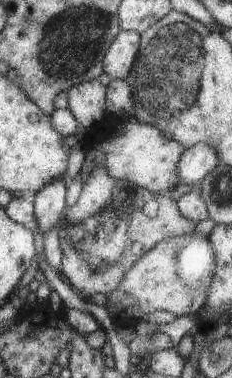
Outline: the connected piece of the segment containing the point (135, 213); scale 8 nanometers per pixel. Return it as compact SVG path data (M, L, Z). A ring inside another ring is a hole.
M100 166L86 176L76 201L72 206L63 210L58 218L57 236L61 249L60 271L78 297L83 298L94 295L94 293L108 295L117 288L132 265L151 247L159 241L192 232L196 224L192 220L183 218L177 202L168 196L149 192L126 180L112 179L107 174L107 169Z

